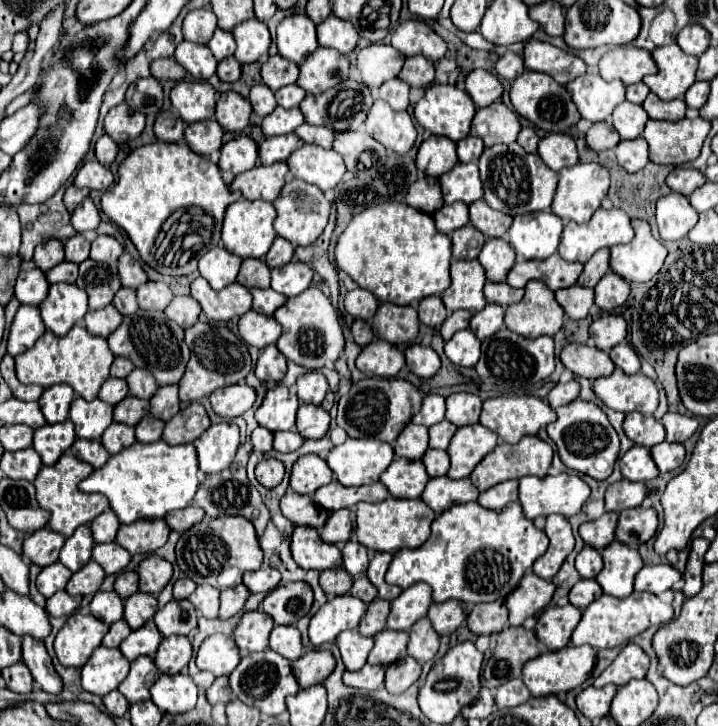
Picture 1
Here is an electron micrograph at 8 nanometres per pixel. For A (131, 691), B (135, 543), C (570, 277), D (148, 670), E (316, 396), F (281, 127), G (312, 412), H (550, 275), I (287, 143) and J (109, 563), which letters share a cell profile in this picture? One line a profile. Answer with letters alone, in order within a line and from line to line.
A D
B
C H
E
F
G
I
J

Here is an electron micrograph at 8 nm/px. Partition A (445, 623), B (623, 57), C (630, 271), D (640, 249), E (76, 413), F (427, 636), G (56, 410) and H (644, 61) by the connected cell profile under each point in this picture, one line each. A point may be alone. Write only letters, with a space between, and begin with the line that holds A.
A
B H
C D
E
F
G

